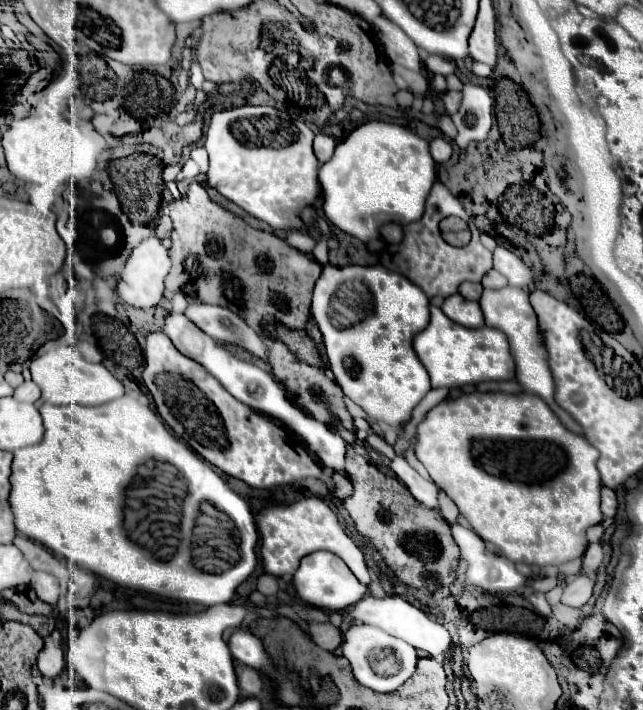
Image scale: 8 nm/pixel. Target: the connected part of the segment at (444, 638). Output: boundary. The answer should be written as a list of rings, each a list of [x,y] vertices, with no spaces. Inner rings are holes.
[[[366,595],[360,603],[356,603],[354,607],[346,609],[344,613],[352,615],[356,623],[368,623],[368,625],[378,625],[380,629],[384,629],[386,633],[404,639],[406,643],[414,645],[418,651],[422,651],[422,655],[430,657],[430,659],[438,659],[444,661],[446,651],[452,647],[452,635],[448,633],[448,629],[442,623],[436,623],[430,619],[428,613],[424,613],[422,609],[410,605],[406,599],[402,599],[400,595],[386,595],[386,597],[374,597],[374,595]]]

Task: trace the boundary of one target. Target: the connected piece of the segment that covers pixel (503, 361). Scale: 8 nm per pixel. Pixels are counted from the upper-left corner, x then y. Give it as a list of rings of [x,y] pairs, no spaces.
[[[436,305],[430,307],[432,319],[430,325],[414,337],[414,351],[422,365],[426,367],[432,389],[440,387],[464,387],[476,385],[482,381],[508,381],[514,379],[514,361],[508,351],[508,339],[502,331],[482,327],[468,329],[450,321],[444,311]]]

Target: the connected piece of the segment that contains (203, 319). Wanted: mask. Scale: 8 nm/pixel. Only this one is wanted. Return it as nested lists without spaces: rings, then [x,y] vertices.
[[[200,303],[200,305],[188,305],[184,315],[212,339],[240,345],[248,349],[252,355],[268,359],[266,347],[260,341],[260,337],[230,309]]]

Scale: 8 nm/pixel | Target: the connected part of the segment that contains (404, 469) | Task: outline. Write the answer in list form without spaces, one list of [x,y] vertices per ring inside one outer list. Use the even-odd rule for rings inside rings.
[[[396,457],[390,463],[392,471],[398,475],[398,479],[410,489],[410,493],[424,503],[426,507],[438,507],[438,489],[434,483],[428,483],[426,479],[422,479],[408,463],[404,457]]]

